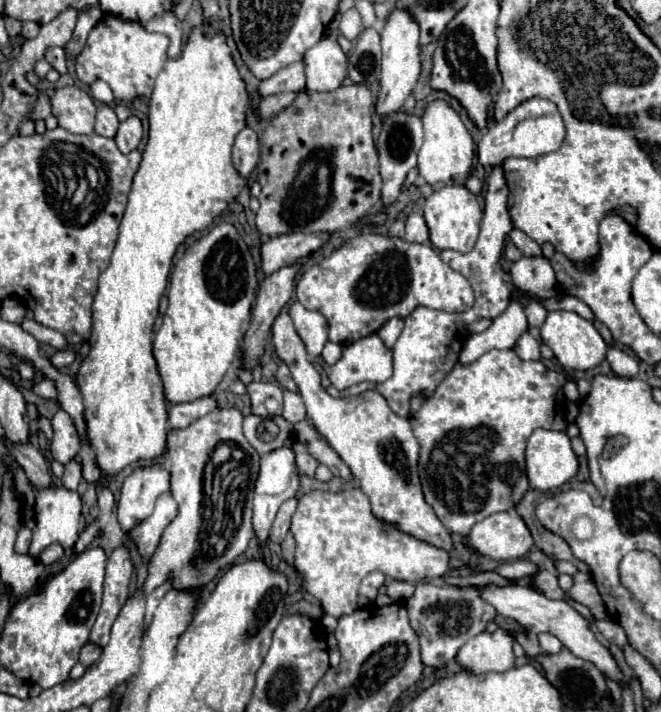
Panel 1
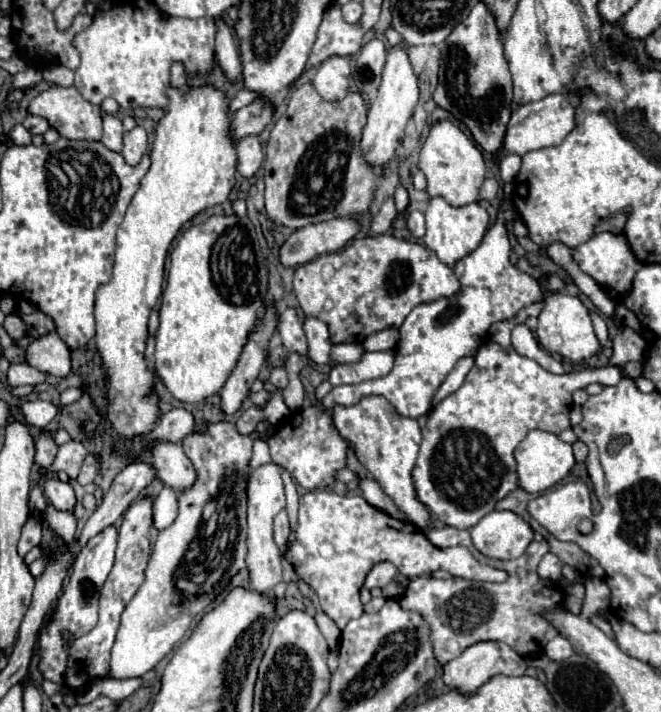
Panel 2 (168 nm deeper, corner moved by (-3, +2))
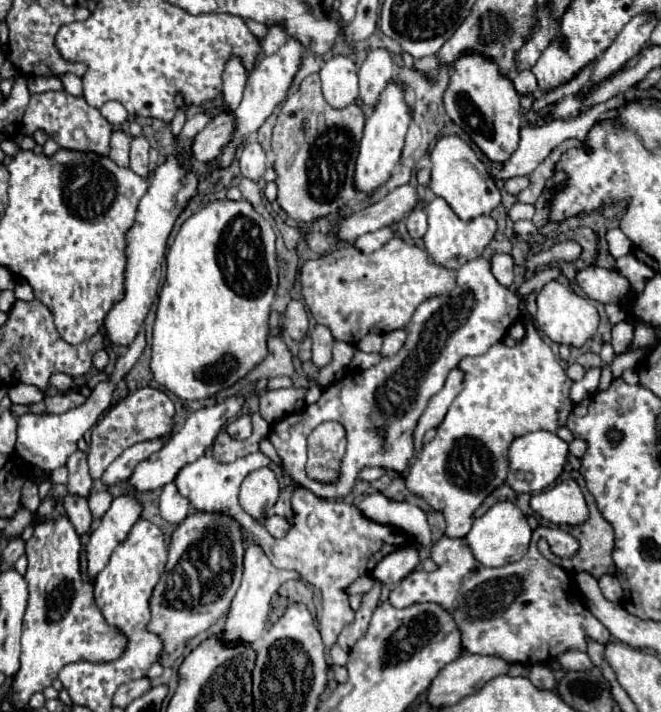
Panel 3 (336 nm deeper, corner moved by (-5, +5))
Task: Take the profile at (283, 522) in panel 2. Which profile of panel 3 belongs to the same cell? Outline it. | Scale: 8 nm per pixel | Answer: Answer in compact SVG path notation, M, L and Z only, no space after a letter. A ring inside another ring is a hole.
M271 515L271 517L265 521L265 529L267 529L273 537L277 537L277 539L285 537L287 531L289 531L289 527L291 527L289 519L287 519L287 517L281 517L281 515Z

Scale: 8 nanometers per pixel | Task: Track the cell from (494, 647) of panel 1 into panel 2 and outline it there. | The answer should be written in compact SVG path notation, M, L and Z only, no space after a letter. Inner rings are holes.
M479 642L469 646L459 658L443 664L443 682L453 690L463 690L463 694L475 692L483 682L493 678L495 674L503 676L523 676L527 670L527 662L505 642Z

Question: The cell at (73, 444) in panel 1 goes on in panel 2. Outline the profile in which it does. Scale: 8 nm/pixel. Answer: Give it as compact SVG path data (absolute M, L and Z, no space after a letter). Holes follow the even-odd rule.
M71 440L67 444L59 446L55 462L53 462L49 469L42 468L39 474L40 476L44 476L49 473L56 473L58 470L63 470L63 472L67 472L67 476L71 480L75 480L79 476L79 470L81 470L81 464L83 464L85 456L87 456L87 450L83 448L83 444Z

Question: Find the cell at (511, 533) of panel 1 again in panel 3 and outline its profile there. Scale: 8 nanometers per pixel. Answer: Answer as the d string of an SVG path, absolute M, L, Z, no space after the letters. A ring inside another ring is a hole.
M505 501L505 503L497 503L485 515L475 519L465 539L469 547L473 549L473 555L477 557L479 563L483 563L485 567L501 567L501 565L519 561L525 555L529 541L531 541L531 527L523 511L517 505Z

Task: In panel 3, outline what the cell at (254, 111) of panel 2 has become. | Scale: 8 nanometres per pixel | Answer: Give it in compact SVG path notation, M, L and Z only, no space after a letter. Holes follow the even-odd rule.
M223 111L217 115L191 143L193 157L197 161L213 161L231 143L235 135L235 113Z

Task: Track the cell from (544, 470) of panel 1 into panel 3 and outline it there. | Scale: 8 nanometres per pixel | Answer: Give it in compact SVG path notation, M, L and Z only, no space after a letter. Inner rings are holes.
M533 431L523 437L517 437L509 449L509 475L507 483L517 493L537 493L555 483L561 475L563 467L567 465L569 443L549 431Z

